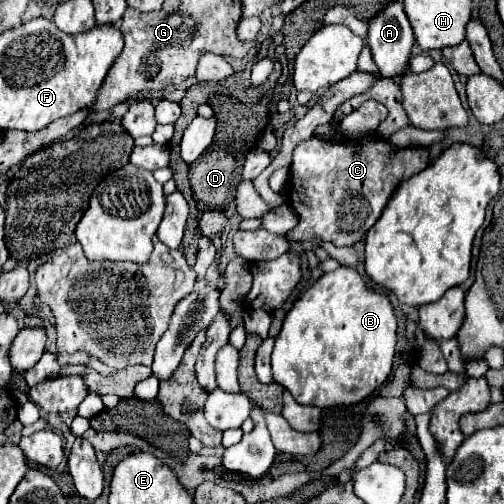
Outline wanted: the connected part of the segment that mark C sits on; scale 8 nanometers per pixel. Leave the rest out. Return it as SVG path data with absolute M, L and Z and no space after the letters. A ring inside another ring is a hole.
M336 134L332 140L312 136L300 142L294 150L288 180L288 204L296 212L298 224L286 234L286 238L294 242L312 242L314 238L320 238L322 242L332 242L334 246L354 246L376 224L398 182L418 174L428 164L428 148L396 148L390 140L378 134L366 134L354 140L348 140L342 134Z

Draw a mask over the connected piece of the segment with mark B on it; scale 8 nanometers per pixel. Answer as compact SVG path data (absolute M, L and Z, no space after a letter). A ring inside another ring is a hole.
M350 266L322 274L286 314L274 342L272 372L296 402L318 408L350 406L386 382L396 352L396 316L390 298L372 290Z

